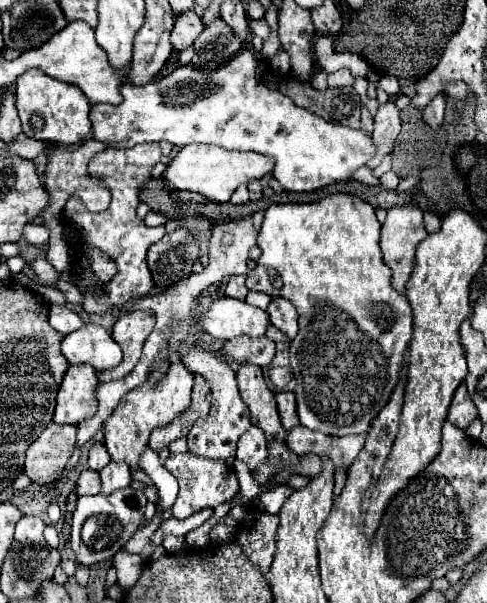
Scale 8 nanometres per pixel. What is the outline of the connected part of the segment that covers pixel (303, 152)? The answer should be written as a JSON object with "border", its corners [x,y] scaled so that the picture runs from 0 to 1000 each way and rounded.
{"border":[[[513,81],[489,85],[472,104],[439,114],[419,118],[398,108],[374,108],[345,128],[324,134],[308,134],[304,141],[251,141],[255,167],[246,174],[218,174],[201,171],[185,181],[189,201],[189,227],[222,244],[275,244],[283,237],[304,234],[349,234],[353,240],[378,244],[390,237],[423,237],[448,240],[472,250],[522,250],[563,264],[563,297],[587,317],[649,317],[690,300],[710,300],[723,287],[752,274],[752,267],[768,257],[768,240],[760,224],[743,214],[715,214],[702,207],[686,207],[649,194],[645,187],[612,177],[575,151],[559,151],[526,131],[526,91]]]}

